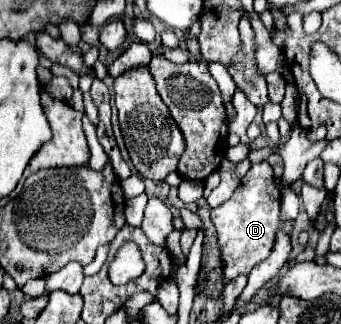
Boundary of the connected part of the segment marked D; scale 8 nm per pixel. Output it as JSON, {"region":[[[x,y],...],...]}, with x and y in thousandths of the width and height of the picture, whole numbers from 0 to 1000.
{"region":[[[786,497],[739,509],[686,602],[645,639],[622,645],[622,688],[639,713],[657,873],[692,861],[698,849],[727,849],[751,818],[786,799],[815,713],[845,725],[862,713],[862,682],[833,682],[821,670],[821,590],[809,577],[804,522]]]}

